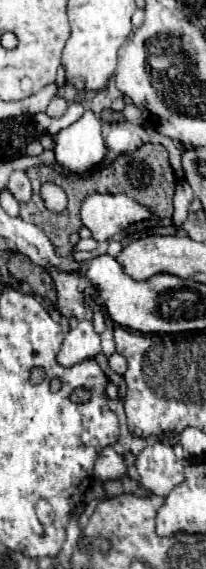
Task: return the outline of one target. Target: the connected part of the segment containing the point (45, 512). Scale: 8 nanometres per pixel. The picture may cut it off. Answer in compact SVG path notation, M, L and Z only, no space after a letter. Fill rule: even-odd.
M38 500L36 504L36 514L38 514L38 520L42 526L48 526L54 522L54 512L52 512L52 506L46 502L46 500Z

